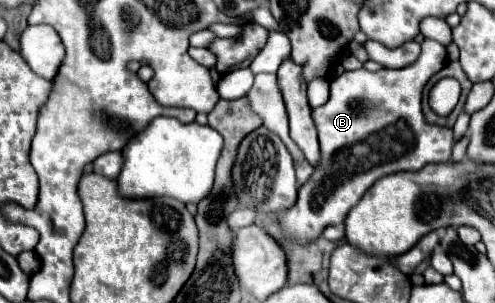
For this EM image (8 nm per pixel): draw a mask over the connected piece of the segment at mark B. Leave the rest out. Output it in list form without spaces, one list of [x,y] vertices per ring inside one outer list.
[[[424,39],[420,57],[408,67],[382,68],[376,72],[362,67],[344,71],[330,81],[330,99],[312,111],[320,141],[320,163],[314,167],[310,179],[300,185],[296,205],[278,219],[286,239],[308,245],[328,225],[342,225],[348,211],[376,179],[400,171],[418,171],[424,165],[446,163],[450,159],[454,145],[452,129],[428,125],[420,109],[424,85],[444,65],[446,47]]]

